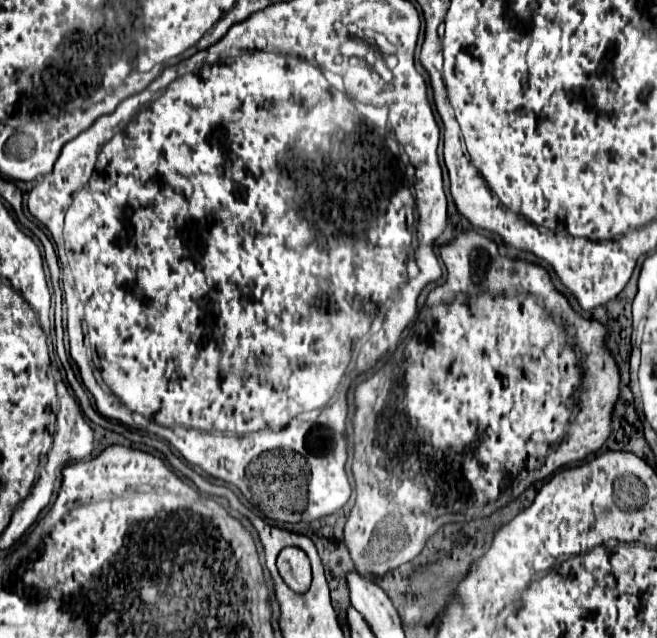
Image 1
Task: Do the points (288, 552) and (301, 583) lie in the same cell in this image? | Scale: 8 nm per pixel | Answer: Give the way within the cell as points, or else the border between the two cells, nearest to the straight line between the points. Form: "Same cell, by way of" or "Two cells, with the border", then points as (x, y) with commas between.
Same cell, by way of (293, 561)

